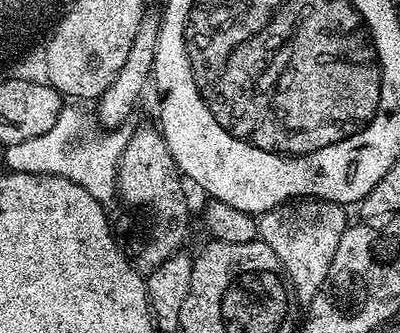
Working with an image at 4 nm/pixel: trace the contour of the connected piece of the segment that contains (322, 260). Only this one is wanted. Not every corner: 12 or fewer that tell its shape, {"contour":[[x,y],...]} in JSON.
{"contour":[[294,198],[260,213],[298,301],[323,286],[342,205]]}

